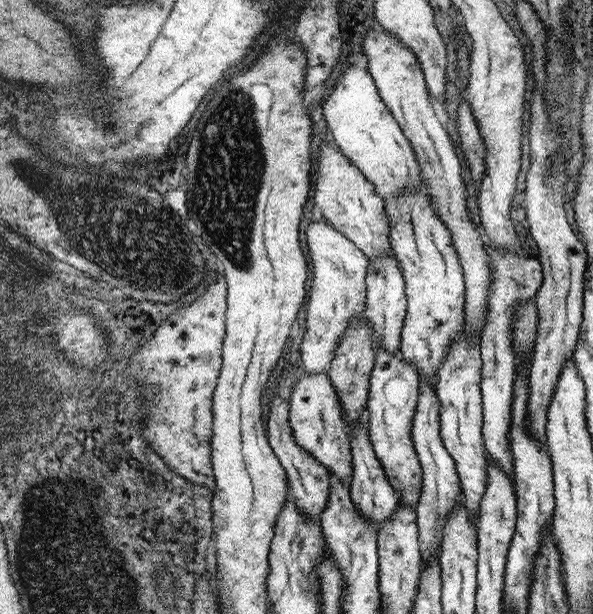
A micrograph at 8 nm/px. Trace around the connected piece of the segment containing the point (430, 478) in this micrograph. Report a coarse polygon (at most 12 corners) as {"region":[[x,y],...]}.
{"region":[[421,379],[412,438],[422,470],[422,562],[442,552],[462,489],[440,434],[436,383]]}

